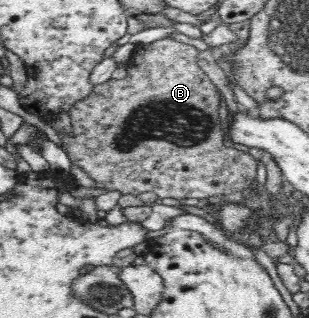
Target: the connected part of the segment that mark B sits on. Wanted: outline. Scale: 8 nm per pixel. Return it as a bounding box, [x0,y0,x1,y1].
[56,39,258,198]

